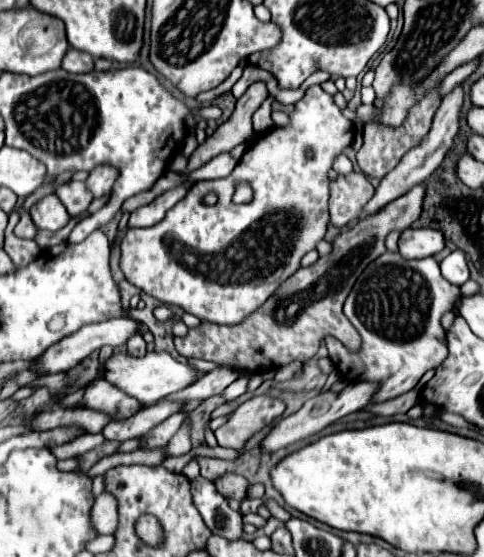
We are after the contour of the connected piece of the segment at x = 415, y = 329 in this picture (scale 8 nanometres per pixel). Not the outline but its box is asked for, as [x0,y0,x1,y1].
[327,251,459,403]

